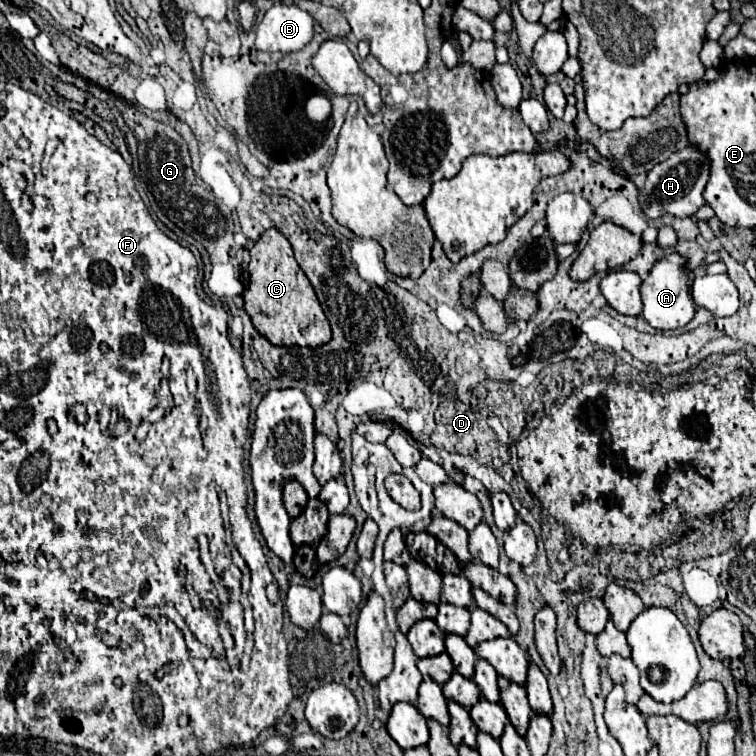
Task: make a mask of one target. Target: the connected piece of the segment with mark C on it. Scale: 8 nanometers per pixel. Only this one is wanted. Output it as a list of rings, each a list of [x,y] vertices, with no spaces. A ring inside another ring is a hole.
[[[276,228],[266,230],[250,250],[250,256],[250,280],[242,296],[254,328],[276,346],[324,346],[332,338],[330,324],[314,294],[312,284],[294,260],[292,246],[284,234],[280,234]]]

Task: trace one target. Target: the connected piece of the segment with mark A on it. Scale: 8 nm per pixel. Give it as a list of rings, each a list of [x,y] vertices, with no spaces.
[[[674,252],[656,260],[648,278],[642,282],[642,288],[640,288],[642,302],[644,302],[642,316],[648,320],[648,324],[658,330],[674,330],[674,328],[686,326],[696,314],[696,304],[692,302],[690,286],[692,286],[692,278],[688,270],[688,260],[684,256]]]

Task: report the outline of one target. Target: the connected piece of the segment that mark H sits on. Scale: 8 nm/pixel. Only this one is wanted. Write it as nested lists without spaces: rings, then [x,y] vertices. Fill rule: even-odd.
[[[686,146],[684,150],[674,152],[668,160],[656,164],[646,176],[646,184],[640,190],[640,204],[644,214],[648,218],[658,218],[664,212],[680,218],[694,216],[696,210],[706,202],[702,194],[708,182],[708,174],[708,156],[698,146]]]

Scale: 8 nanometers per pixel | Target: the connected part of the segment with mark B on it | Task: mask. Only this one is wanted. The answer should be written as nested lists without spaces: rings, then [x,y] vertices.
[[[274,4],[256,28],[256,48],[290,54],[302,50],[314,36],[312,16],[296,4]]]

